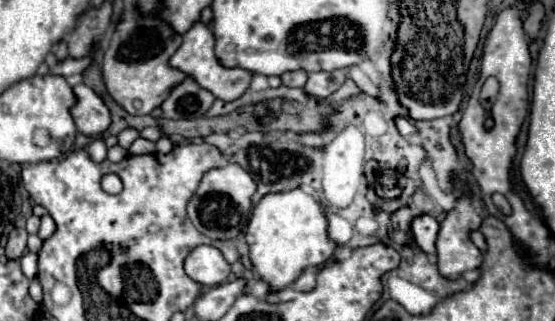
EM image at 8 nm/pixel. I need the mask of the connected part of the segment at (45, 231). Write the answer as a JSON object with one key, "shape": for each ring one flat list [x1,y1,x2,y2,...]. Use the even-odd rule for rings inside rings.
{"shape":[[47,214,47,216,41,218,41,228,39,228,37,236,39,236,41,240,45,240,45,238,49,238,53,232,55,232,55,222,53,222,53,218,49,218,49,214]]}

